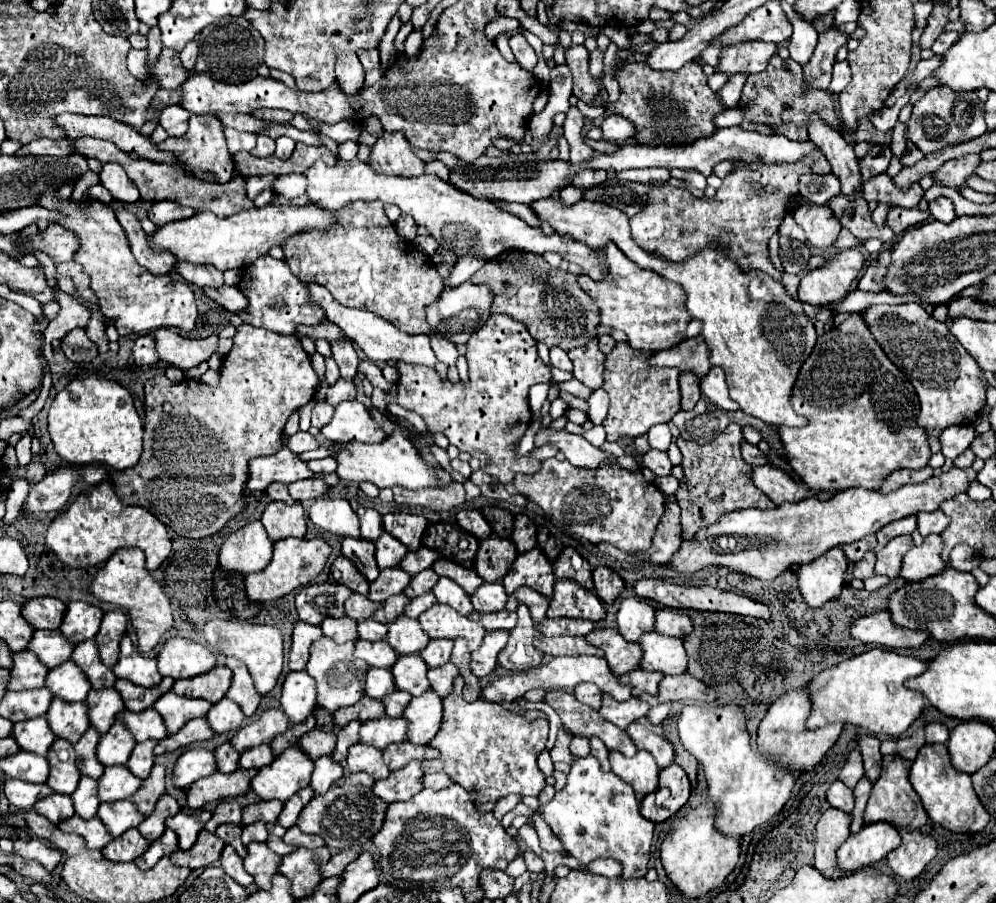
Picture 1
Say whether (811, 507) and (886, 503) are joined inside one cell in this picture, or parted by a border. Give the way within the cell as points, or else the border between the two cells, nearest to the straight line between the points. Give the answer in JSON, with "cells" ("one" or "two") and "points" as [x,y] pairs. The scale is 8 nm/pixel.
{"cells":"one","points":[[847,522]]}

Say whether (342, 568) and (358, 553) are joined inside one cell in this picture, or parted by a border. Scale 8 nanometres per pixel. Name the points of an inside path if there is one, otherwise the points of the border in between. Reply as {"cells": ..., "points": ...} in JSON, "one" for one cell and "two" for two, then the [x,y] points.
{"cells":"two","points":[[342,555],[346,556],[346,558],[349,558],[354,563],[354,566],[358,567],[358,570],[369,580],[369,583]]}

